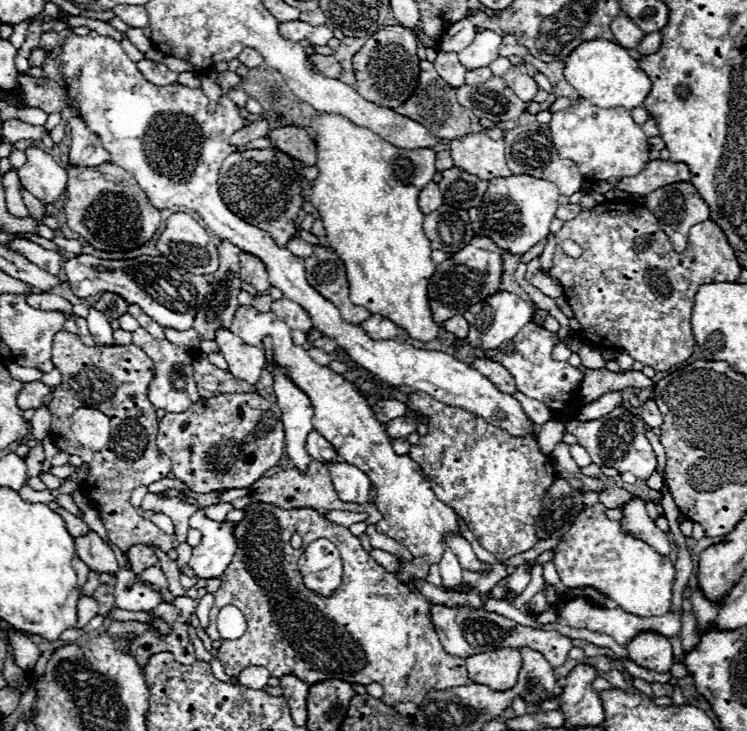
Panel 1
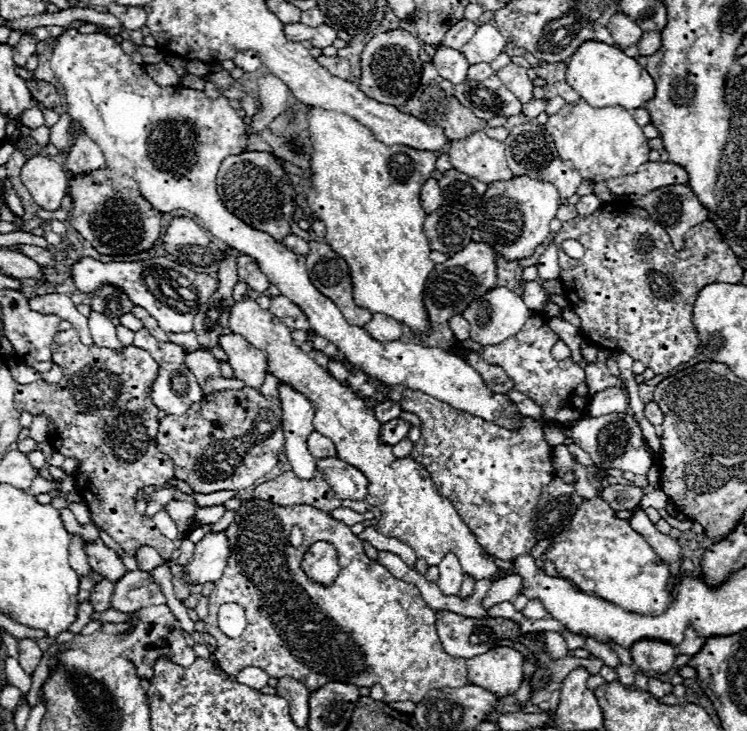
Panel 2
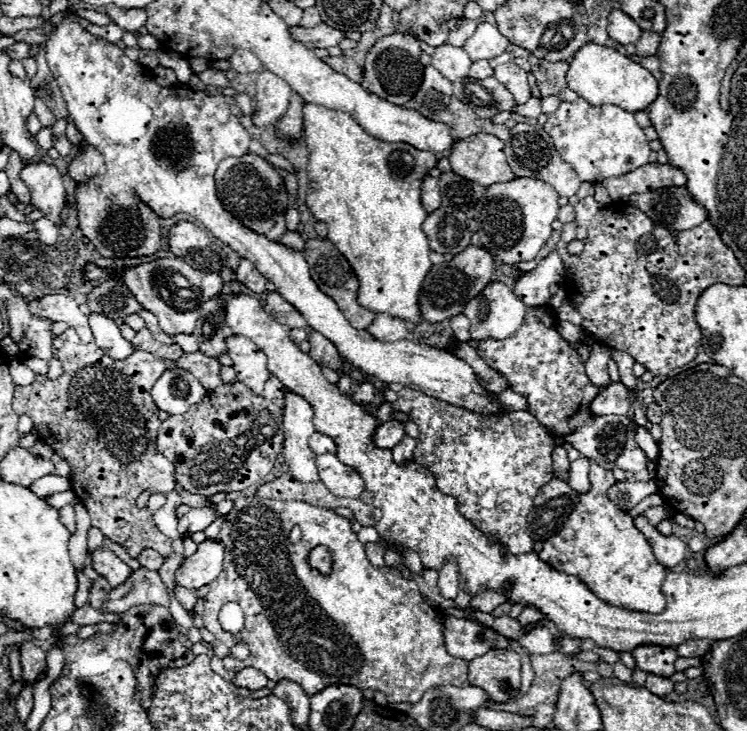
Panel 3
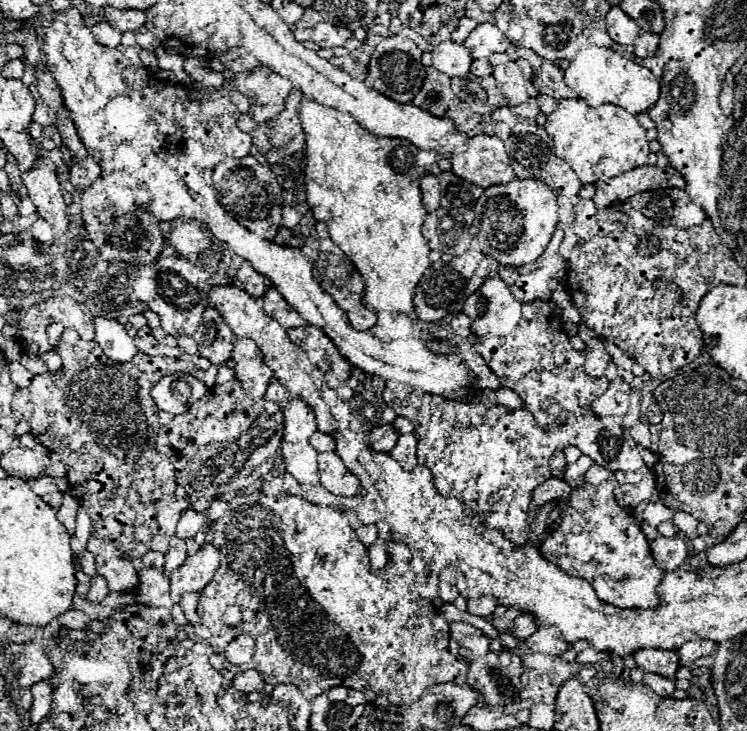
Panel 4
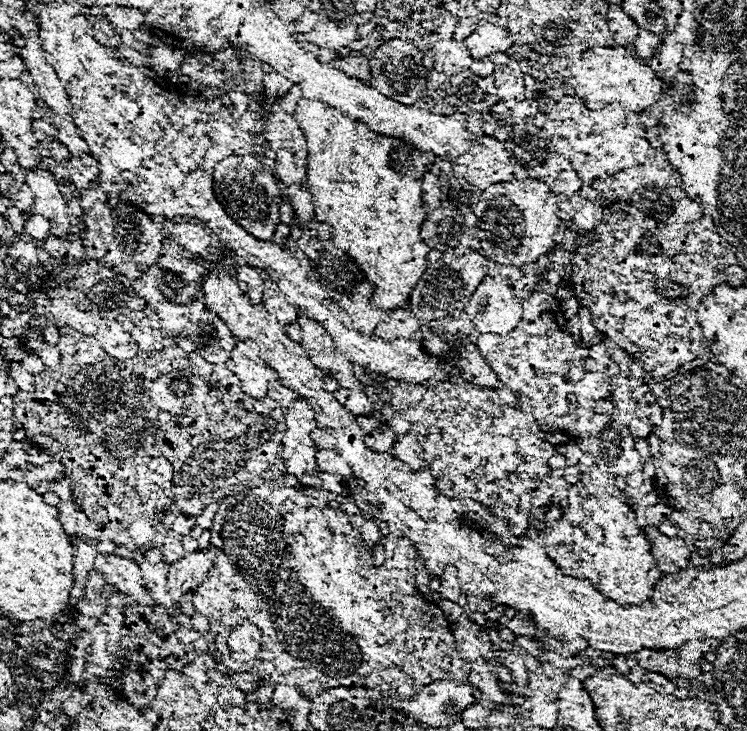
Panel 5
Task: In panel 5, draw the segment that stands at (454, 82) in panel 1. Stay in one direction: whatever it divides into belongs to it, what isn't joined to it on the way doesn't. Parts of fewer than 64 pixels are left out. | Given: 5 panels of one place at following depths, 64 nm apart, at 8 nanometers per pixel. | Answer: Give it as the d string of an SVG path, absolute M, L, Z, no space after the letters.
M438 40L432 46L432 56L434 56L434 68L442 70L446 74L458 74L462 70L468 70L472 64L472 54L466 50L462 40Z

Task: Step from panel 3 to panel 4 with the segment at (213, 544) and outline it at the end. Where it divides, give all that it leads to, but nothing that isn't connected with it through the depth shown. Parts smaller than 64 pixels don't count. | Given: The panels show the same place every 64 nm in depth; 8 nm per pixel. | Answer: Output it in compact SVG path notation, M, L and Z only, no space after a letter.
M212 544L202 546L196 556L186 558L186 562L170 574L170 594L176 600L184 590L202 590L220 566L220 550Z

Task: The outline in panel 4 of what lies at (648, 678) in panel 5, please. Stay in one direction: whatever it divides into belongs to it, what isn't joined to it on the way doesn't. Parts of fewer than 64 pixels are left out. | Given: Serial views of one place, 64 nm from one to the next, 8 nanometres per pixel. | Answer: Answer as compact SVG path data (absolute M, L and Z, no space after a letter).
M646 672L644 674L644 686L648 686L650 690L654 690L660 696L666 696L666 694L676 690L672 680L668 680L668 678L664 678L662 674L656 674L656 672Z

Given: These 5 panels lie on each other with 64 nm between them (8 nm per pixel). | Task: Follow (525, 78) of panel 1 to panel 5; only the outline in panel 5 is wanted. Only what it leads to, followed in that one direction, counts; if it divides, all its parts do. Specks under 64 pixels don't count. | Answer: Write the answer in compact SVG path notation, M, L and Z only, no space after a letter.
M508 60L506 64L494 66L494 84L498 88L500 100L512 108L516 102L522 102L524 96L524 74L520 70L520 64L514 60Z

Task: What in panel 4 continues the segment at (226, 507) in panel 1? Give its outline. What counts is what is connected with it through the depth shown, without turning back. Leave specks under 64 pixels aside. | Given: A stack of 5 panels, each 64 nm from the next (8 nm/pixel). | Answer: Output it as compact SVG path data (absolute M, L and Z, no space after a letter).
M184 510L178 518L178 526L176 526L176 536L186 540L186 538L194 538L198 532L204 532L210 526L210 520L196 510Z

